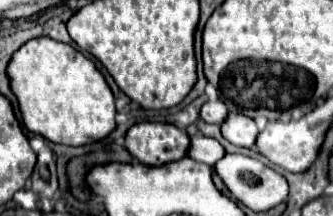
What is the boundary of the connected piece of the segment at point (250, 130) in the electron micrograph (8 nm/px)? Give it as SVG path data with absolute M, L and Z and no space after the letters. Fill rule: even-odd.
M229 114L229 118L221 124L221 132L231 144L253 148L257 142L259 128L255 120L245 118L243 114Z

